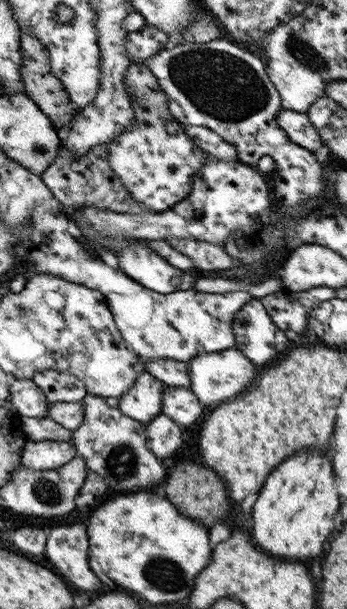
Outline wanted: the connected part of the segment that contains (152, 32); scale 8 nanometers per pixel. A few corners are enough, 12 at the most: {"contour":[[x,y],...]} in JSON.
{"contour":[[144,25],[127,33],[124,49],[136,64],[168,42],[160,29]]}

